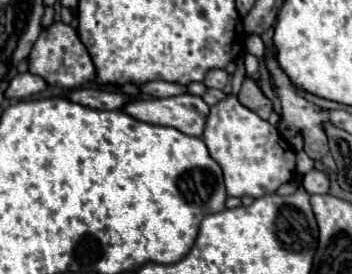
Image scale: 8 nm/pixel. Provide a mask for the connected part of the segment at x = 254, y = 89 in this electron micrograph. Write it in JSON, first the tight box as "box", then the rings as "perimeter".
{"box":[238,77,272,119],"perimeter":[[[250,77],[244,79],[242,89],[238,93],[238,99],[244,107],[252,109],[256,115],[260,115],[262,119],[268,119],[272,113],[272,101],[264,95],[264,91],[258,87],[258,83]]]}

